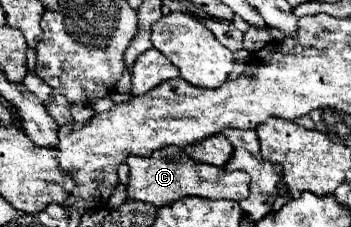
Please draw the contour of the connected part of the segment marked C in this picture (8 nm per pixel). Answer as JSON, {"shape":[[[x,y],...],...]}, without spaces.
{"shape":[[[176,146],[160,148],[148,158],[128,156],[126,162],[130,166],[130,178],[128,178],[128,188],[126,188],[128,198],[154,204],[156,208],[176,202],[184,196],[200,196],[200,198],[210,198],[210,200],[220,200],[220,198],[242,200],[242,198],[248,198],[250,194],[250,188],[248,188],[250,180],[246,172],[228,172],[214,164],[196,162],[184,150]]]}

